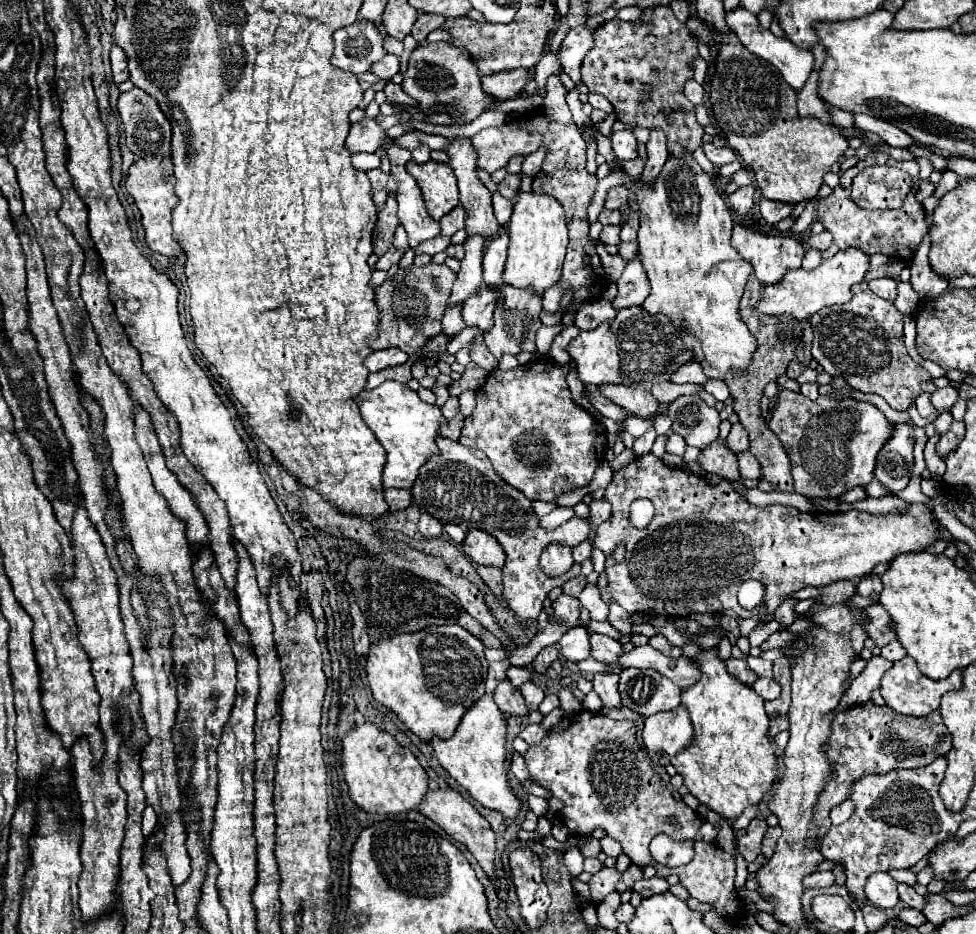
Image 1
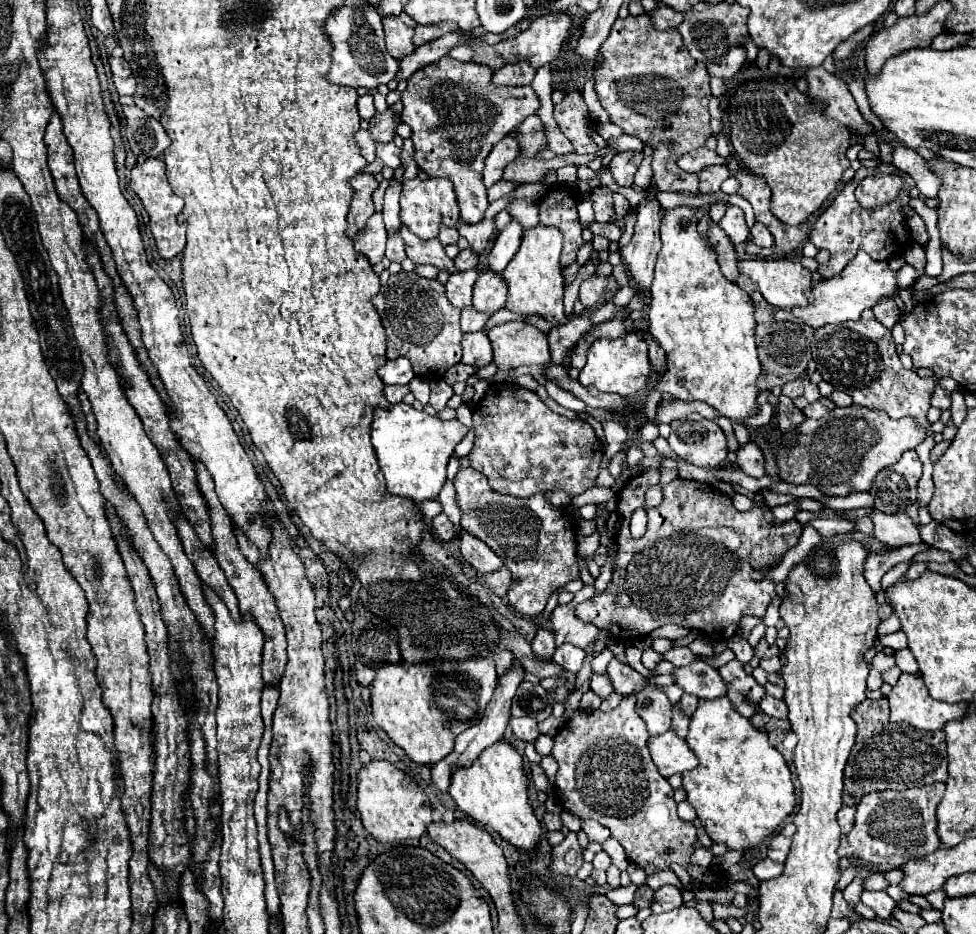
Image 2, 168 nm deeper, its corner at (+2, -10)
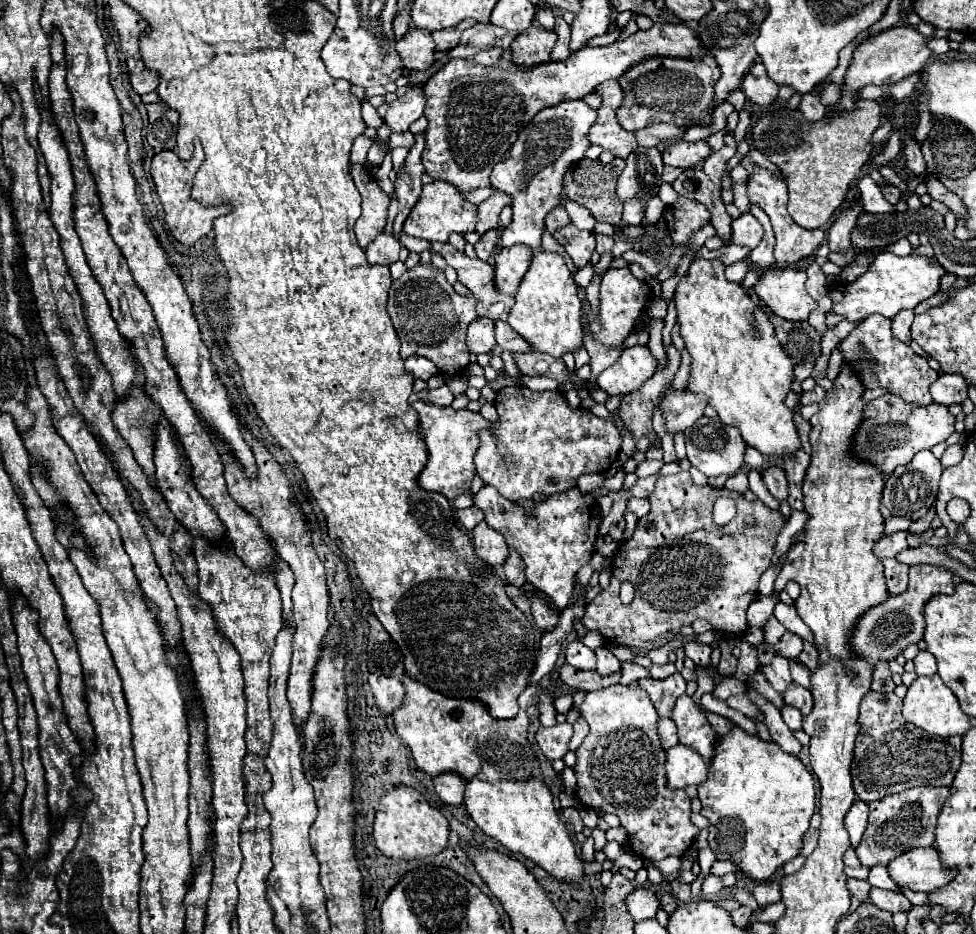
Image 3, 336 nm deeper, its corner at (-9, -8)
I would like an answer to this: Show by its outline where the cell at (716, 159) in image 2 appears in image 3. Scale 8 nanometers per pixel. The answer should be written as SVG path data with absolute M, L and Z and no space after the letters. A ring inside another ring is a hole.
M706 140L700 142L676 142L670 144L664 152L662 158L666 164L676 166L676 168L692 168L706 160L712 154L712 148Z

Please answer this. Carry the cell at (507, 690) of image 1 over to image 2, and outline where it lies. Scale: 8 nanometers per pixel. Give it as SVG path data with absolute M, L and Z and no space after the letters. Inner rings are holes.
M525 716L525 718L511 718L509 726L513 728L513 734L523 740L523 742L531 742L535 744L535 740L539 738L539 728L537 728L537 720L533 716Z

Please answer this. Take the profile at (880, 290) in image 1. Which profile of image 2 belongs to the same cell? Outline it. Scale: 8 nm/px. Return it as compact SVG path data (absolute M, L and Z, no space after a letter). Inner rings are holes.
M879 302L875 308L873 308L873 314L875 318L885 326L885 328L893 328L899 320L899 308L895 302Z

